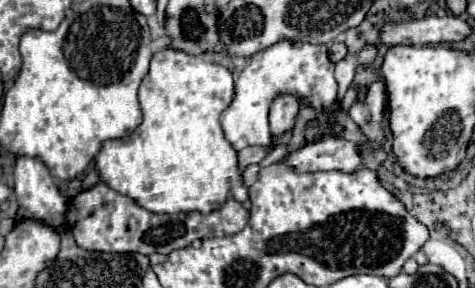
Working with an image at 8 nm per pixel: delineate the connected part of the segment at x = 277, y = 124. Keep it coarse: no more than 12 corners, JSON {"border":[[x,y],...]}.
{"border":[[278,95],[270,105],[272,137],[294,127],[298,99]]}

